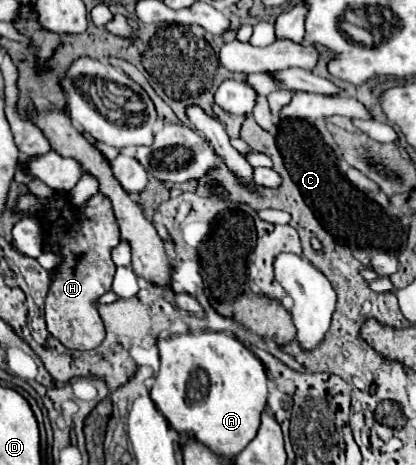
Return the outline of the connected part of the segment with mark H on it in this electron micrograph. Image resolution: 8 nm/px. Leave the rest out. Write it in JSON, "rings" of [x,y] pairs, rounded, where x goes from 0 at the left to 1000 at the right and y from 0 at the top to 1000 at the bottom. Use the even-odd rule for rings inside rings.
{"rings":[[[154,415],[135,419],[120,445],[101,445],[82,419],[43,428],[43,445],[67,462],[96,462],[111,497],[111,535],[144,544],[149,566],[130,583],[125,613],[111,639],[111,699],[115,712],[163,751],[226,751],[250,729],[250,699],[231,669],[231,643],[264,626],[274,596],[274,566],[264,557],[269,531],[288,523],[284,484],[269,458],[269,441],[250,419],[226,419],[192,454],[178,454]],[[159,492],[168,501],[159,501]]]}

